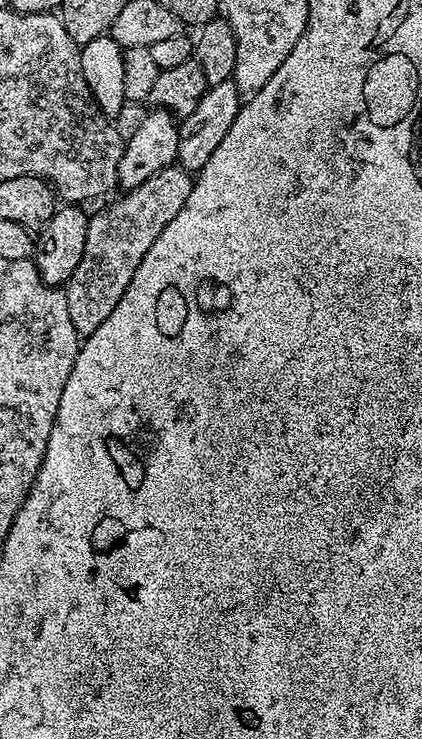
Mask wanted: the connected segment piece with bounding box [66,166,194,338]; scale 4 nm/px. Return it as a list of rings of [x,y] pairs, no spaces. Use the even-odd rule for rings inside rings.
[[[163,168],[154,178],[146,178],[142,186],[125,191],[124,197],[114,201],[109,208],[91,213],[82,262],[78,262],[78,270],[74,270],[66,285],[70,322],[74,322],[74,330],[82,338],[94,334],[94,330],[110,318],[114,306],[122,302],[122,294],[126,294],[126,286],[130,286],[130,278],[134,278],[142,258],[146,258],[146,250],[154,246],[158,234],[162,234],[162,230],[174,222],[178,210],[186,206],[193,183],[193,173],[185,168]]]

